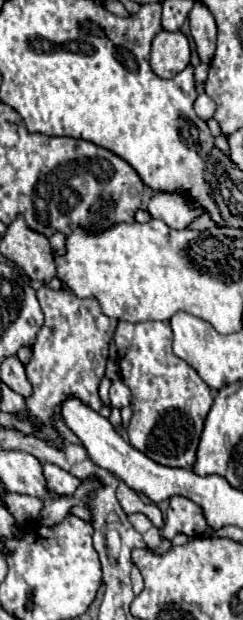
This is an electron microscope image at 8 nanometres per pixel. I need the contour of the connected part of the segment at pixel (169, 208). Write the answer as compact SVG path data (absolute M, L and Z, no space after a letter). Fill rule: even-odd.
M156 192L152 196L148 212L152 218L164 220L174 230L184 230L192 220L196 220L202 214L202 210L190 208L182 194L166 194L166 192Z

